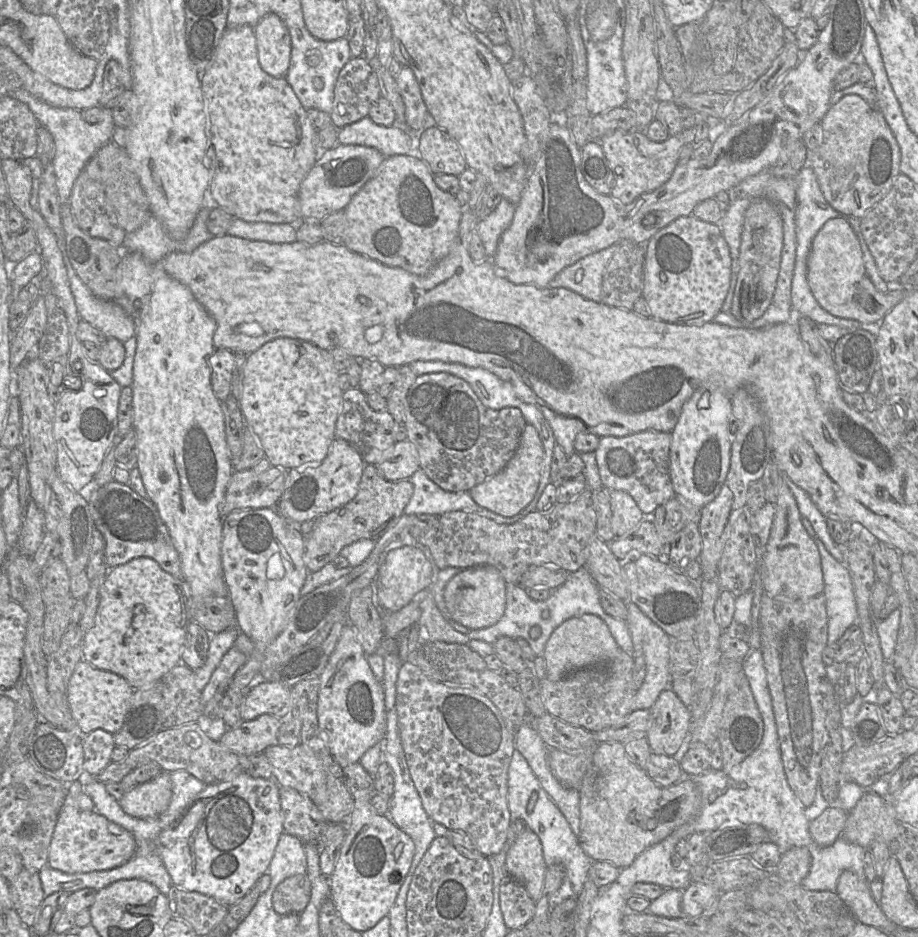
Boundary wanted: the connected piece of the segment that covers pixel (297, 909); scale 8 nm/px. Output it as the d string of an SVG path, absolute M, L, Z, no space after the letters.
M307 872L283 880L272 895L273 908L281 917L300 914L311 898L311 882Z

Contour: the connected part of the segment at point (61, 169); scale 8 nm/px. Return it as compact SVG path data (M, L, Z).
M20 88L12 93L4 93L26 104L35 115L39 125L45 127L52 135L55 144L55 155L50 166L56 177L56 187L60 205L71 206L71 193L75 180L78 178L87 162L106 143L111 141L116 127L113 112L109 108L101 108L100 121L88 124L82 118L81 111L72 108L54 107Z

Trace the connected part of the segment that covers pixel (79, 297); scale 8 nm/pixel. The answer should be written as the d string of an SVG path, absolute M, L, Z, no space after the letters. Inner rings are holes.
M66 252L62 256L81 319L100 330L107 338L115 338L122 343L136 336L138 319L129 316L118 304L95 297L78 277Z

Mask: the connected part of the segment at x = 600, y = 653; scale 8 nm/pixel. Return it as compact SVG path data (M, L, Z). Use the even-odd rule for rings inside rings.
M583 614L569 618L553 631L546 643L543 656L546 661L547 678L558 681L577 669L607 666L621 650L607 624L600 617Z

